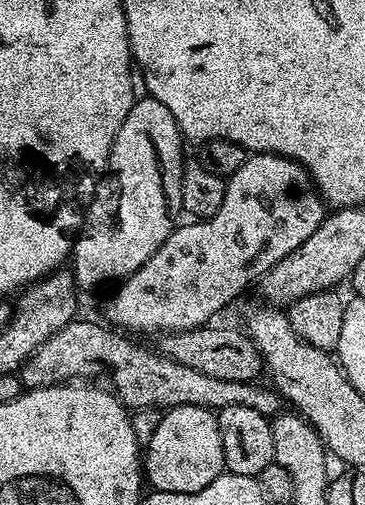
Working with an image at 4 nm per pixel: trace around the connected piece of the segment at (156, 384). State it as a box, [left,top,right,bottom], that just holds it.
[19,320,282,416]

